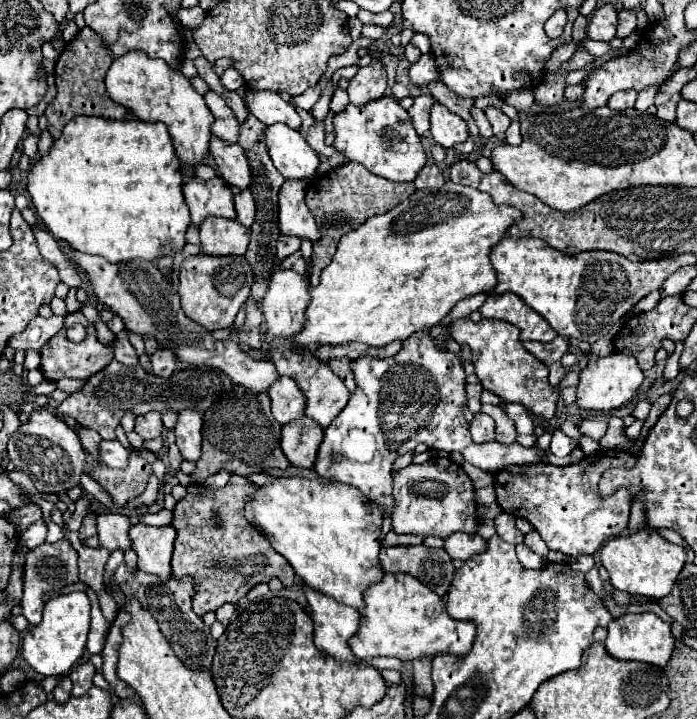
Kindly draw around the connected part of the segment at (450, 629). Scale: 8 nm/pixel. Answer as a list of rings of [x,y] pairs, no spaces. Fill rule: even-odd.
[[[384,574],[380,582],[374,582],[368,586],[364,592],[364,604],[366,608],[360,610],[360,626],[354,634],[354,638],[348,640],[352,654],[358,660],[364,658],[374,658],[374,656],[394,656],[400,660],[416,660],[422,658],[424,654],[436,656],[436,654],[454,654],[454,656],[464,656],[470,652],[470,646],[474,642],[474,624],[470,622],[458,622],[452,620],[446,614],[444,600],[438,598],[432,590],[428,590],[420,580],[416,580],[410,574]]]

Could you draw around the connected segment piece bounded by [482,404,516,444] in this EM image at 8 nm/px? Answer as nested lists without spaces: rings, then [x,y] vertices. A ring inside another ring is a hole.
[[[484,404],[482,412],[486,412],[488,416],[494,418],[496,422],[496,442],[502,444],[512,444],[516,440],[516,432],[514,432],[514,422],[502,412],[500,406],[492,406],[492,404]]]

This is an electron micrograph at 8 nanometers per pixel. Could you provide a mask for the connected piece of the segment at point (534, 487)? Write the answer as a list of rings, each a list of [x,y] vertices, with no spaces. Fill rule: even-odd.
[[[602,448],[596,454],[582,458],[578,464],[570,464],[564,468],[542,462],[530,466],[508,466],[496,474],[494,488],[502,510],[516,518],[528,520],[550,550],[558,550],[566,556],[594,554],[610,538],[624,532],[632,502],[626,488],[618,488],[610,496],[600,496],[598,482],[608,468],[634,464],[634,454]]]

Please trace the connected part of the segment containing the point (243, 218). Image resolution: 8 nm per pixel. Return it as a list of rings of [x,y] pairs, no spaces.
[[[242,190],[240,194],[234,196],[234,204],[236,204],[236,212],[238,212],[238,222],[242,226],[250,226],[254,222],[254,198],[248,190]]]

